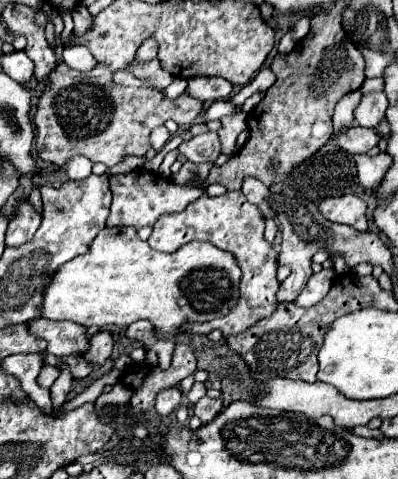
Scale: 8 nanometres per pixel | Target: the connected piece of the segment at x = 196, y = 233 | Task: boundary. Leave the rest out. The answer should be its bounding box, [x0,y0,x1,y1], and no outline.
[148,191,278,337]

